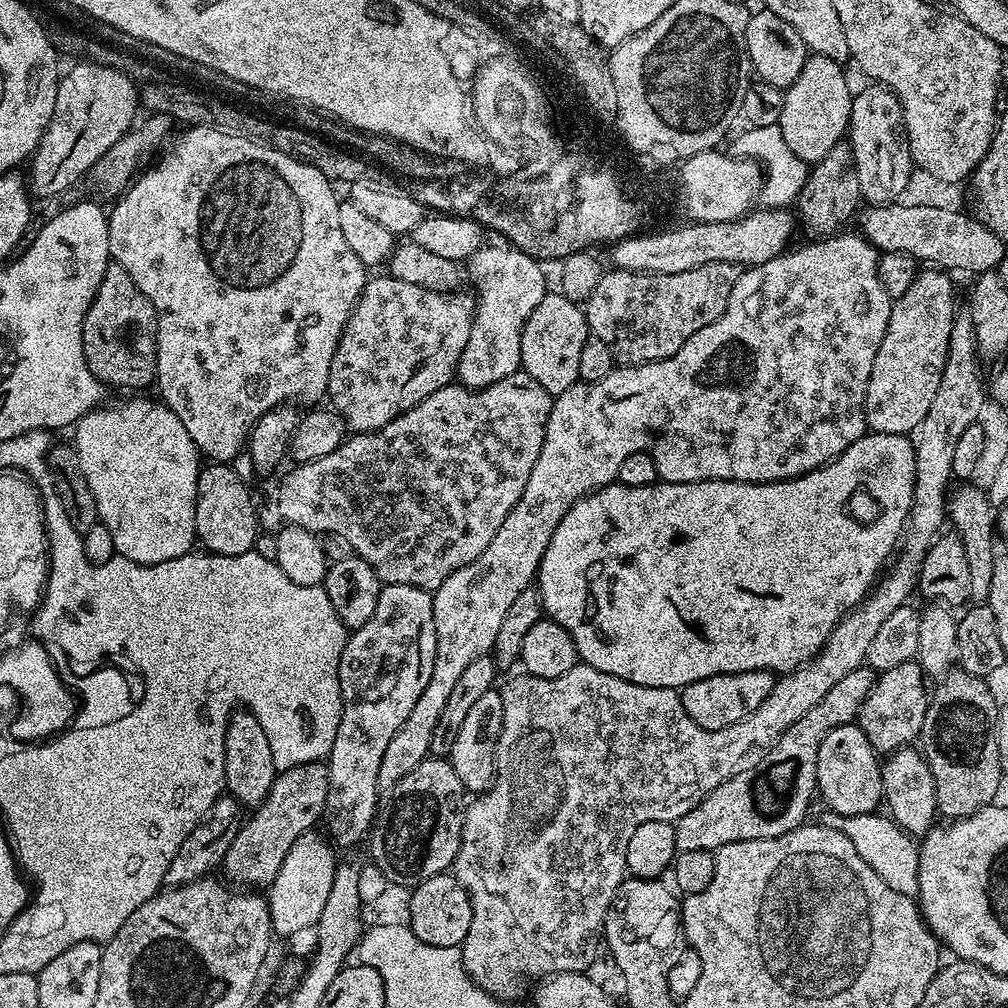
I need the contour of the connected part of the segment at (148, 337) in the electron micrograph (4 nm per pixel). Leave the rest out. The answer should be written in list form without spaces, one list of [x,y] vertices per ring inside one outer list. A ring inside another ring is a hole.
[[[115,262],[109,263],[106,274],[102,274],[102,282],[98,286],[98,294],[94,294],[94,302],[90,302],[90,310],[86,310],[86,318],[82,326],[82,346],[84,347],[84,357],[86,366],[105,386],[113,384],[116,388],[136,388],[132,390],[144,390],[147,384],[151,385],[156,378],[156,311],[134,286],[134,278],[122,270]]]

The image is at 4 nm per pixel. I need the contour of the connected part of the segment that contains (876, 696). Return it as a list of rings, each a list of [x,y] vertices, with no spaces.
[[[916,660],[902,662],[902,666],[894,666],[894,670],[886,670],[875,677],[858,717],[860,729],[875,752],[891,754],[899,748],[909,747],[919,737],[930,699],[930,688],[924,683],[924,670]]]

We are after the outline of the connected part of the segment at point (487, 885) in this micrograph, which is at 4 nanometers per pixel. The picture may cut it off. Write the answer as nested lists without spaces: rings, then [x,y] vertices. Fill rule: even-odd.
[[[967,310],[957,311],[954,326],[950,332],[946,366],[942,370],[938,382],[938,394],[934,394],[934,402],[930,402],[930,410],[926,414],[926,418],[922,418],[920,427],[914,433],[916,481],[912,495],[912,508],[908,512],[908,522],[904,526],[904,534],[894,559],[887,565],[886,571],[876,581],[872,591],[865,596],[863,602],[857,608],[846,613],[838,622],[838,626],[834,626],[830,638],[826,638],[820,653],[801,664],[793,672],[783,673],[770,690],[766,702],[762,702],[762,706],[758,706],[758,710],[754,710],[754,714],[750,714],[745,720],[734,722],[722,730],[711,732],[698,726],[698,722],[694,722],[694,718],[690,718],[690,714],[686,714],[686,706],[682,706],[680,692],[677,689],[638,686],[634,682],[626,682],[614,674],[594,670],[594,666],[583,662],[576,663],[573,668],[566,670],[566,674],[561,674],[559,678],[538,678],[537,676],[519,674],[520,676],[514,677],[513,680],[506,681],[504,689],[499,689],[498,694],[504,703],[504,713],[502,714],[502,734],[498,738],[498,746],[496,747],[496,776],[492,779],[491,788],[487,792],[477,795],[473,799],[476,801],[473,804],[471,801],[464,809],[460,849],[454,865],[454,874],[458,878],[458,882],[462,882],[462,886],[470,894],[470,906],[472,907],[470,930],[466,934],[460,953],[464,959],[464,968],[474,983],[482,990],[489,992],[496,1000],[519,1002],[527,994],[528,987],[530,987],[530,992],[533,985],[547,977],[557,976],[563,972],[587,973],[588,967],[595,962],[600,948],[602,952],[602,941],[605,939],[605,921],[608,919],[609,910],[615,905],[620,885],[626,879],[628,872],[626,846],[630,846],[630,838],[634,835],[634,830],[638,830],[638,826],[643,826],[645,822],[675,822],[680,820],[682,814],[694,810],[694,806],[698,806],[698,802],[702,802],[714,789],[722,786],[722,782],[729,780],[735,772],[741,771],[742,765],[745,763],[743,760],[755,748],[764,750],[775,744],[783,732],[790,730],[790,726],[794,726],[794,722],[798,722],[798,718],[803,718],[810,710],[814,710],[814,706],[818,706],[818,702],[822,702],[822,698],[826,698],[826,694],[830,694],[831,688],[838,682],[842,682],[842,678],[846,678],[846,674],[850,674],[850,670],[865,667],[870,642],[874,642],[878,630],[882,627],[882,622],[886,622],[886,618],[890,618],[890,614],[894,614],[894,610],[898,610],[903,604],[907,604],[913,599],[912,592],[914,596],[920,579],[920,563],[924,561],[926,554],[932,549],[932,543],[936,541],[937,536],[941,535],[943,528],[940,527],[946,524],[950,499],[948,483],[953,483],[954,480],[952,474],[954,449],[958,446],[960,435],[970,425],[981,419],[980,415],[984,412],[984,400],[986,404],[986,376],[984,380],[983,374],[980,373],[980,364],[982,365],[982,357],[976,351],[976,335],[974,334],[972,315]]]

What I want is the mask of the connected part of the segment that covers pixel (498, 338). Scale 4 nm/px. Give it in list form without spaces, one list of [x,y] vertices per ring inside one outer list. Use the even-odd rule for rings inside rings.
[[[481,246],[466,261],[466,276],[476,287],[478,307],[472,317],[470,342],[462,350],[456,376],[464,387],[479,390],[521,371],[522,330],[546,295],[544,272],[539,263],[514,247]]]

